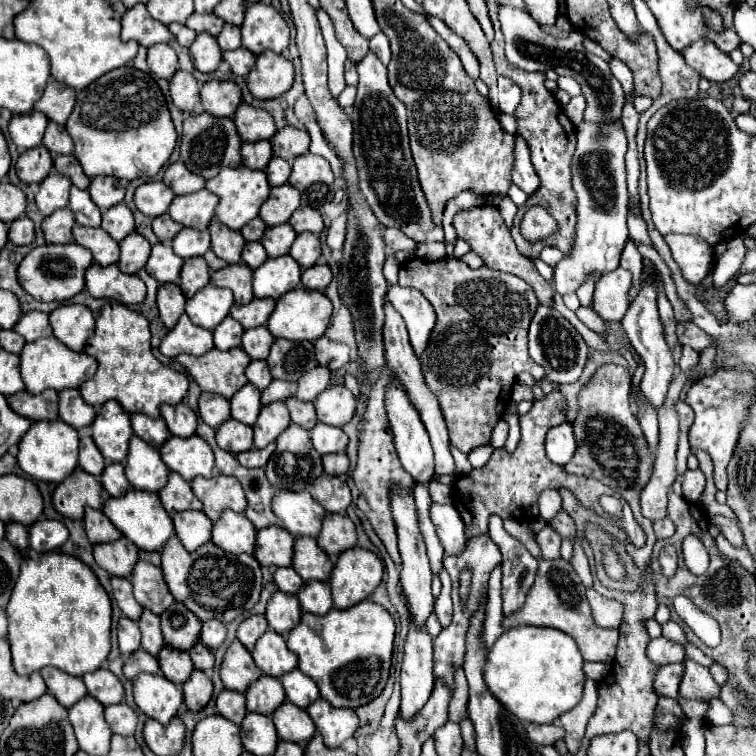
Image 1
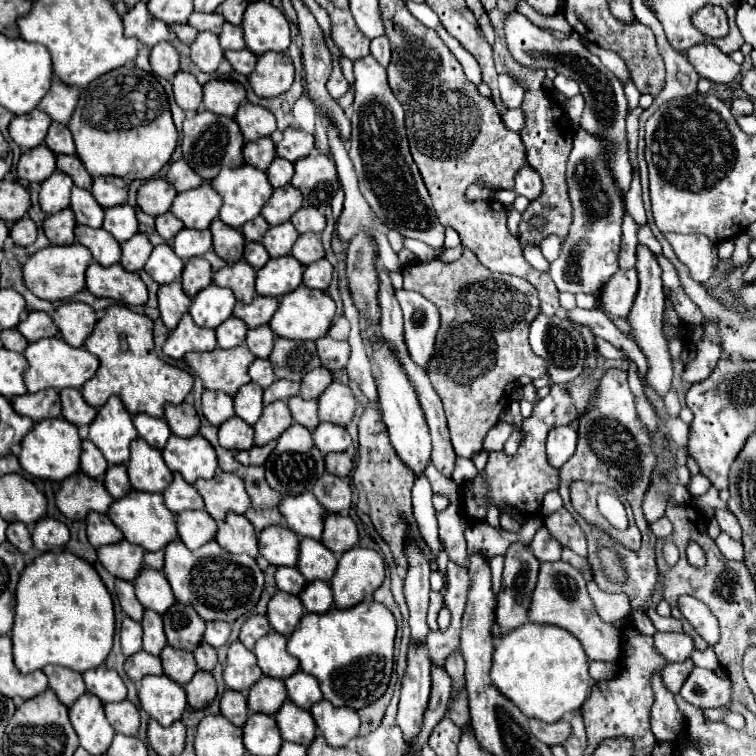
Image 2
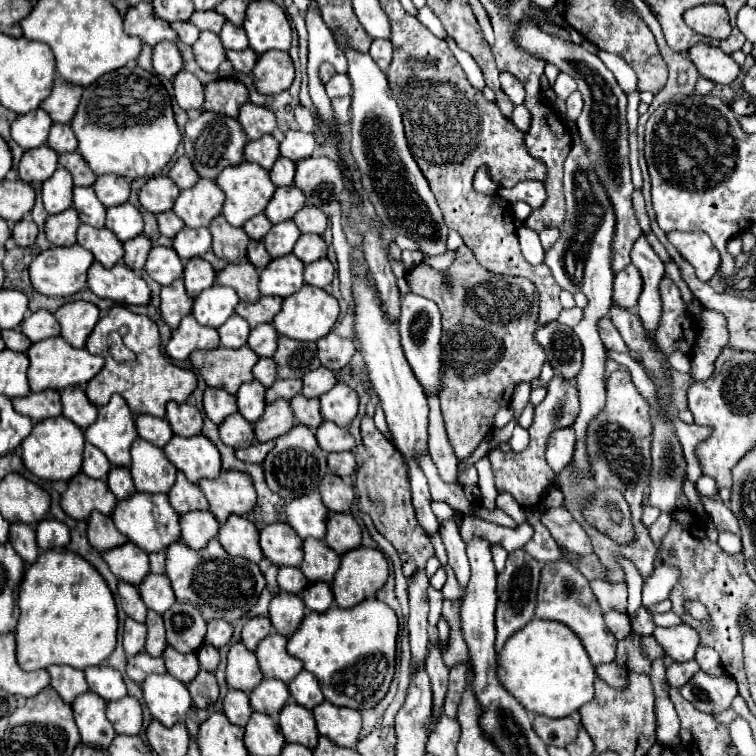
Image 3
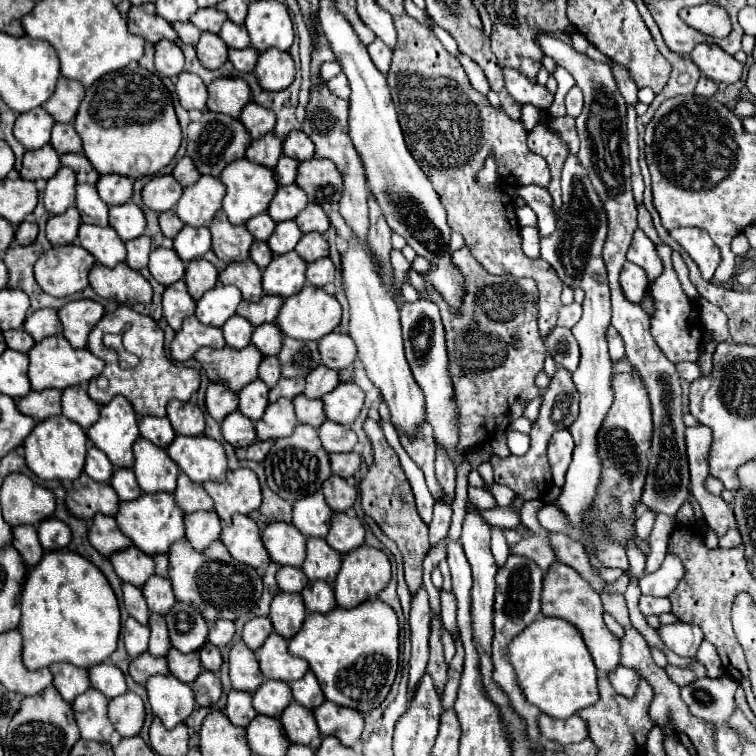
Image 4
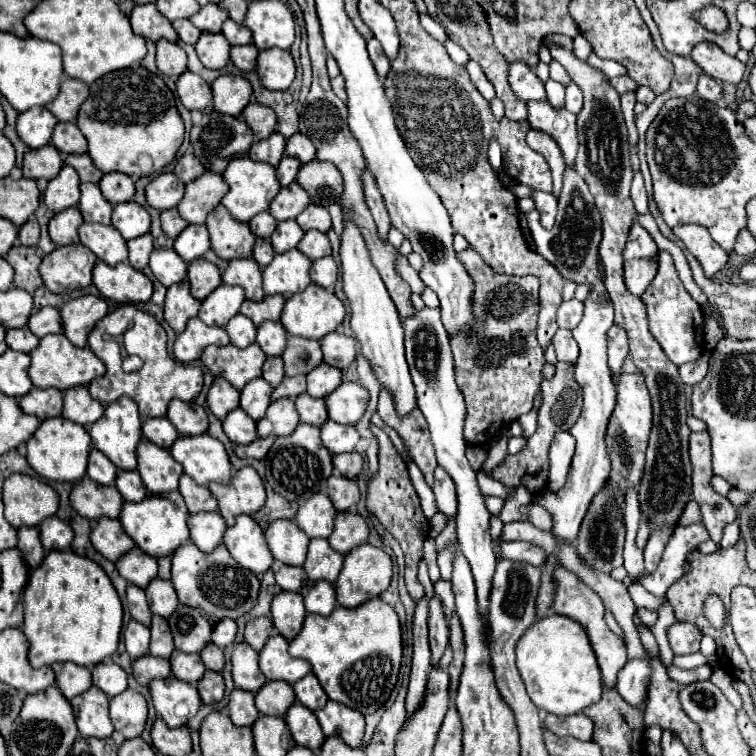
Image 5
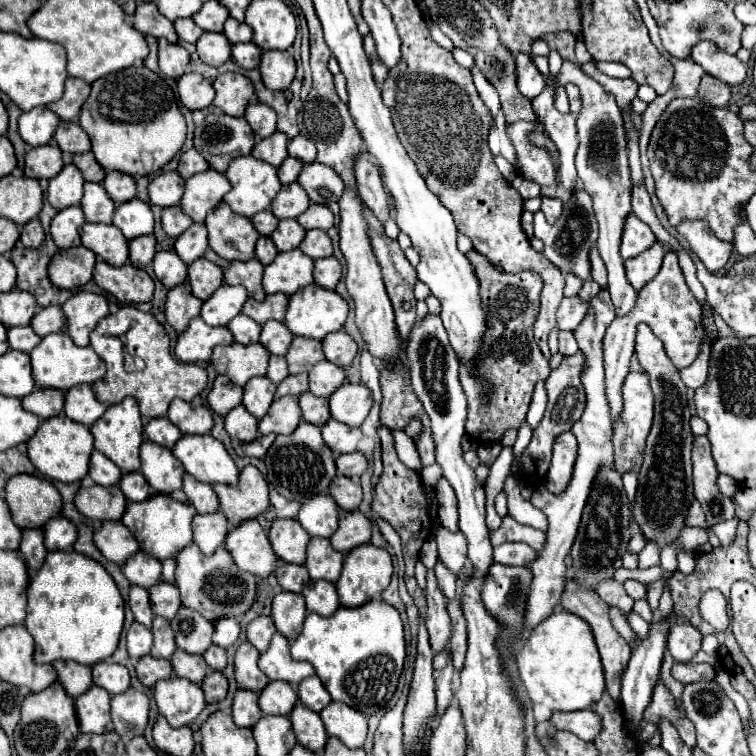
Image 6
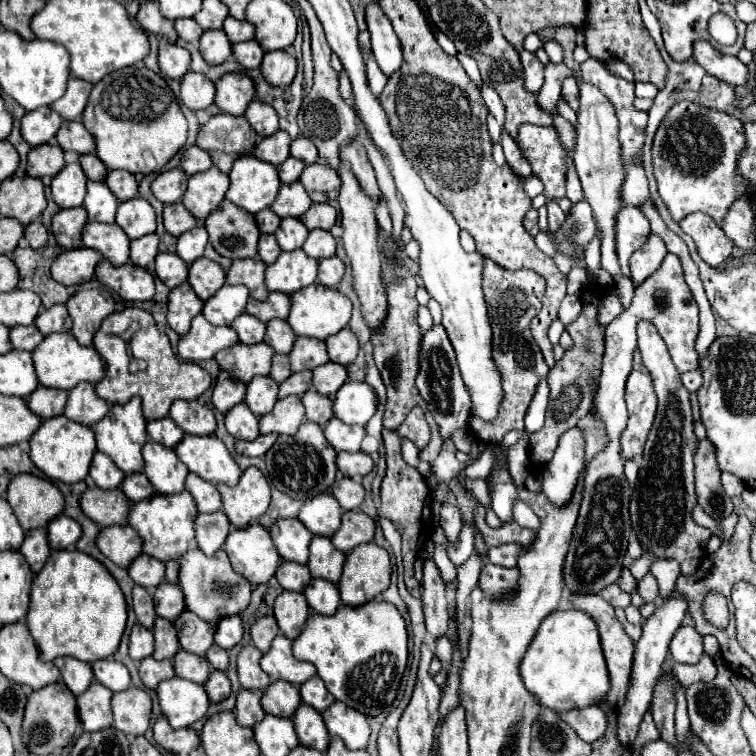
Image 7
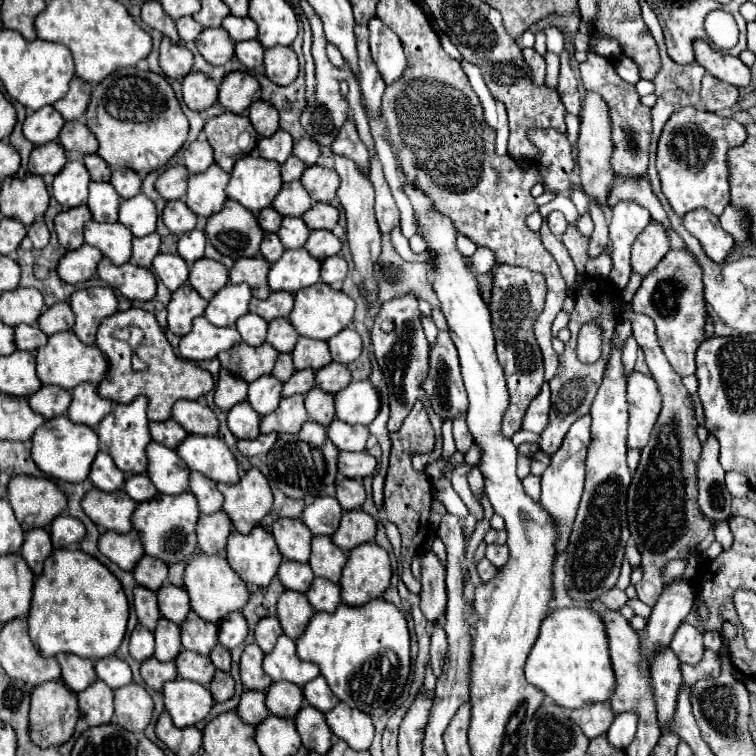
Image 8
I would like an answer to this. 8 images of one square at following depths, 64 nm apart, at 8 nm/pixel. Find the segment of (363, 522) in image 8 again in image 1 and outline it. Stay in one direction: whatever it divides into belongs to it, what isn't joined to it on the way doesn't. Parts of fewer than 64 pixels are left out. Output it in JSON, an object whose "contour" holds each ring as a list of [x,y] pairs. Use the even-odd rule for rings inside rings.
{"contour":[[[326,514],[316,542],[330,558],[336,558],[344,550],[356,546],[354,522],[346,514]]]}

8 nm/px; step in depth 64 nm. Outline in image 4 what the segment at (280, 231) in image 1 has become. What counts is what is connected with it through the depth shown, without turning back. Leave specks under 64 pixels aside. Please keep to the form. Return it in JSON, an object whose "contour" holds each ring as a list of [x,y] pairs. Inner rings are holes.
{"contour":[[[284,220],[284,222],[276,224],[276,228],[274,228],[274,232],[272,232],[272,236],[268,238],[266,244],[272,250],[272,254],[278,256],[278,254],[286,254],[286,252],[294,250],[300,236],[302,236],[302,232],[296,226],[296,222],[294,220]]]}

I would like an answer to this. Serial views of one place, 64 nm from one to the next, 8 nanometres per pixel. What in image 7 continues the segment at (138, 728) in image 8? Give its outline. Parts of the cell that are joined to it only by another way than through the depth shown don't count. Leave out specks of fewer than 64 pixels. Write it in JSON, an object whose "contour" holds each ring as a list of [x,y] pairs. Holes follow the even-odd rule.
{"contour":[[[130,686],[112,696],[114,728],[120,728],[126,736],[142,736],[150,724],[150,712],[152,700],[144,690]]]}

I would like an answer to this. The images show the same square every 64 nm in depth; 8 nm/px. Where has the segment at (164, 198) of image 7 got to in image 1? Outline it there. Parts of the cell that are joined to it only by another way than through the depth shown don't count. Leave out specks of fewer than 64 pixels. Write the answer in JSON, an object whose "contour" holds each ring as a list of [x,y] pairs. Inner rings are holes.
{"contour":[[[146,182],[138,186],[134,192],[136,208],[150,218],[166,214],[172,198],[174,198],[174,192],[164,182]]]}

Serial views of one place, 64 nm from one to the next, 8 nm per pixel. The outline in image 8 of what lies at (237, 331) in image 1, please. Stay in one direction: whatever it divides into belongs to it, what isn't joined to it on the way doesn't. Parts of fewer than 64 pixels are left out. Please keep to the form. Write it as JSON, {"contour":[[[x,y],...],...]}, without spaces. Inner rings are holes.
{"contour":[[[248,312],[248,314],[240,316],[240,320],[236,320],[236,330],[240,332],[240,336],[246,344],[258,346],[258,344],[264,344],[264,340],[266,340],[268,322],[264,322],[264,318]]]}

